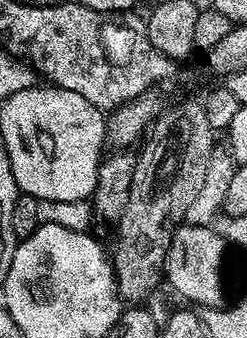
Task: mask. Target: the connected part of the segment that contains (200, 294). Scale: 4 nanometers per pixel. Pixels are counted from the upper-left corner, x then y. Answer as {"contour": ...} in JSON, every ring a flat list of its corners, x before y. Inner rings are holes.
{"contour":[[177,225,166,252,163,277,188,301,185,303,197,302,200,308,216,308,225,301,224,278,220,275,224,246,225,239,212,226]]}

